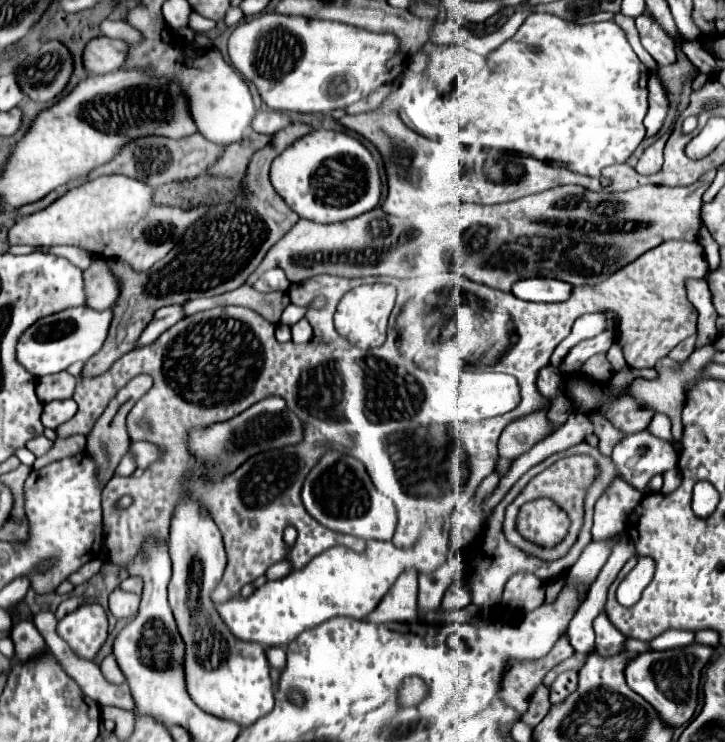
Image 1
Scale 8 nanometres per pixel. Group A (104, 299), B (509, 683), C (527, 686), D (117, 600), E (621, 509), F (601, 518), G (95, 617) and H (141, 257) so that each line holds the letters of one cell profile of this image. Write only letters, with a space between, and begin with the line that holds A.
A
B C
D
E F
G
H

